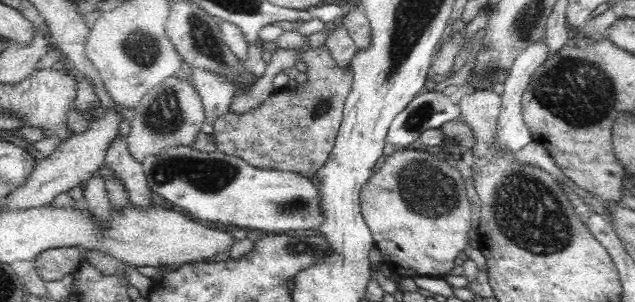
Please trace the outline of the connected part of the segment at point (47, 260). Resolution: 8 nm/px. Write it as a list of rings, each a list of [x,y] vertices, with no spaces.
[[[51,248],[35,258],[37,273],[45,280],[58,280],[65,274],[74,274],[82,258],[80,248]]]

